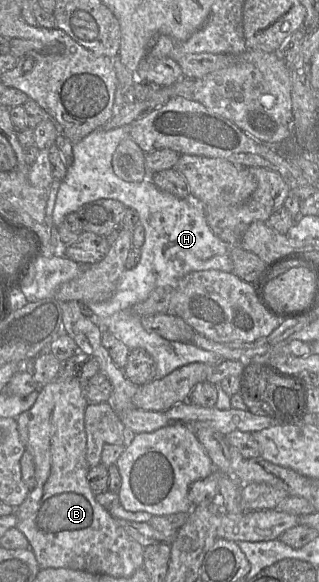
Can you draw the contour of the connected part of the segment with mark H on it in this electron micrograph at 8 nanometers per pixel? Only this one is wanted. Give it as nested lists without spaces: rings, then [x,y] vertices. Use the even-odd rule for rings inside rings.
[[[129,125],[109,131],[97,129],[73,144],[73,163],[67,167],[67,174],[60,182],[52,220],[58,227],[67,214],[77,212],[83,205],[99,199],[117,200],[138,213],[139,223],[145,232],[139,262],[134,268],[124,270],[108,300],[83,304],[91,309],[103,331],[111,333],[129,350],[141,348],[150,354],[156,364],[155,379],[161,379],[179,367],[198,362],[212,365],[223,358],[191,342],[170,341],[146,331],[142,327],[141,316],[132,312],[132,306],[146,300],[157,287],[175,284],[191,272],[211,269],[232,272],[233,264],[229,257],[230,245],[212,232],[205,218],[203,204],[192,202],[191,194],[186,199],[179,199],[161,191],[148,177],[146,170],[145,179],[141,182],[127,182],[114,174],[113,154],[127,137],[131,137]]]

